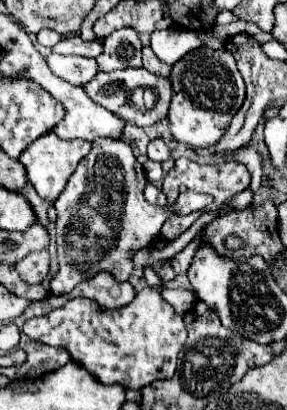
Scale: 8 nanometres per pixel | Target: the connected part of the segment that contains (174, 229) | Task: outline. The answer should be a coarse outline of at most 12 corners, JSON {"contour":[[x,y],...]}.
{"contour":[[202,212],[168,218],[160,236],[172,242],[196,222]]}

